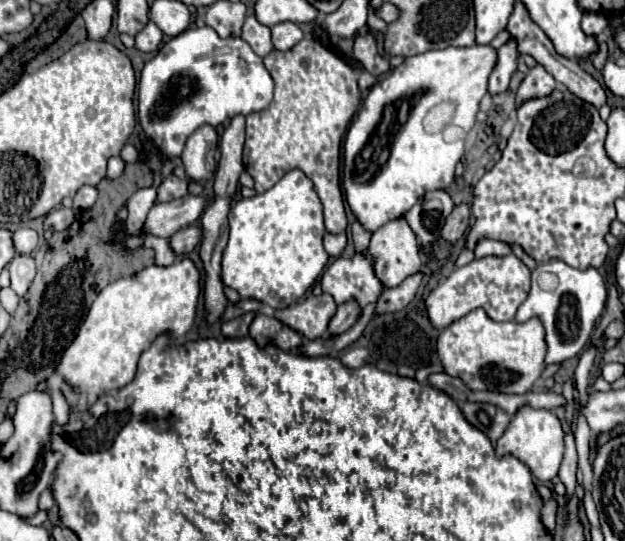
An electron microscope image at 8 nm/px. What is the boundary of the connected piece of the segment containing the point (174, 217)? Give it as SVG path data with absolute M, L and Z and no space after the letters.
M186 195L170 203L156 203L148 213L144 231L150 229L150 233L158 237L172 237L178 229L196 223L204 209L206 209L204 195Z

